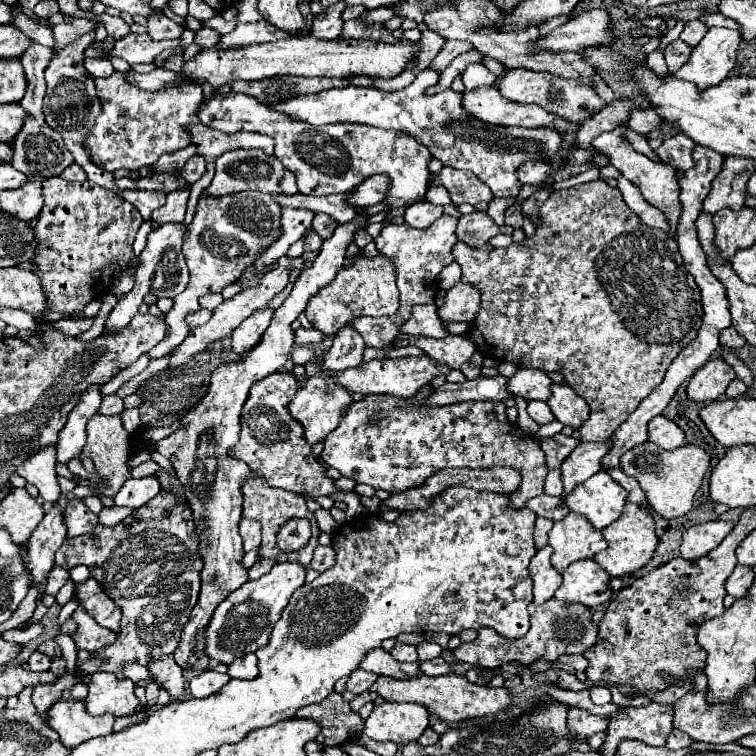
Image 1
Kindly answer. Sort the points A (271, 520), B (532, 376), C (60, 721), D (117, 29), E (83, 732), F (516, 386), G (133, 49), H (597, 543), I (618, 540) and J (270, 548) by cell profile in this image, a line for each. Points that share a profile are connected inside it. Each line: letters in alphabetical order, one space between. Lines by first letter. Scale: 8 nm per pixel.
A J
B F
C E
D
G
H
I

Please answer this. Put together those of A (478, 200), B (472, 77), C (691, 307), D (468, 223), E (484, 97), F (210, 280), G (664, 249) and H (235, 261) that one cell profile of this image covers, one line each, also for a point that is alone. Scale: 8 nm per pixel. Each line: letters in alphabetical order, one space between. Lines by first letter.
A
B
C G
D
E
F H

